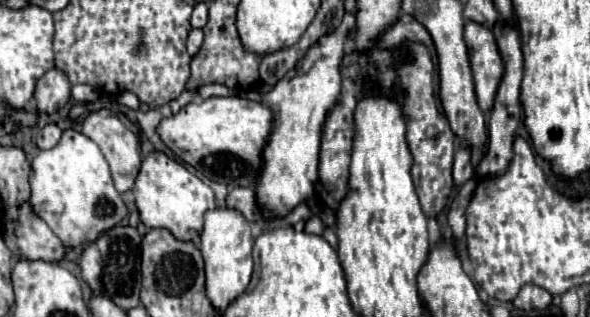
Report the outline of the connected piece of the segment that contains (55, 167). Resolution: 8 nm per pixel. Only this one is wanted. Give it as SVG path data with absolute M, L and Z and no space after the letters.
M65 130L61 136L61 142L51 148L39 152L33 162L31 162L31 204L33 210L41 220L47 222L47 226L61 238L65 246L83 246L85 242L93 242L101 232L121 224L123 216L127 214L127 208L121 200L121 194L115 190L109 164L105 156L101 154L99 146L89 140L85 134L75 132L75 130Z

